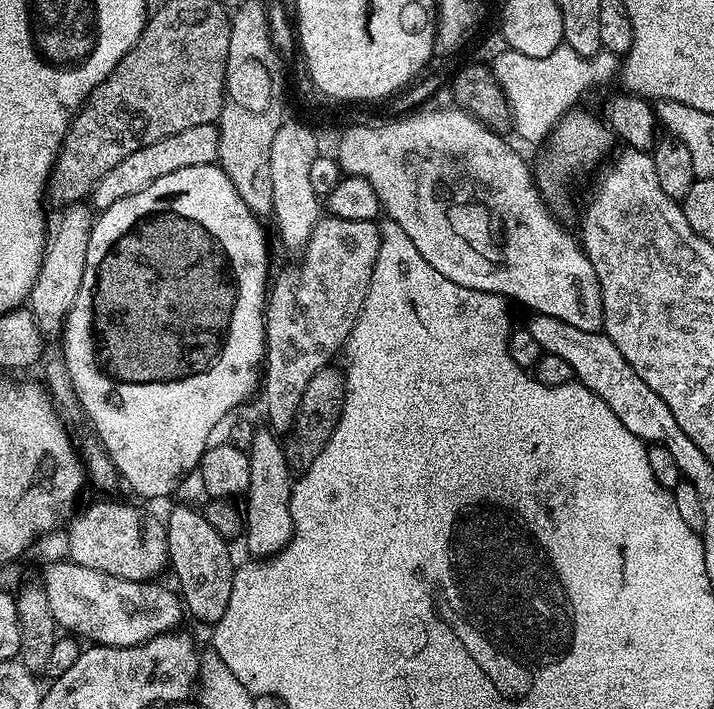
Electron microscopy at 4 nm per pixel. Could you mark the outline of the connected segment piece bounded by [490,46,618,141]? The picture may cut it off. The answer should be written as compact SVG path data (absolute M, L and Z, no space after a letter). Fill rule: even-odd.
M561 46L546 58L530 58L511 50L498 54L490 65L496 81L508 99L508 109L512 115L511 123L516 124L516 132L524 140L545 139L546 133L558 123L567 112L573 111L576 99L591 84L604 80L615 73L618 68L618 57L612 52L603 50L589 58L579 56L574 49Z

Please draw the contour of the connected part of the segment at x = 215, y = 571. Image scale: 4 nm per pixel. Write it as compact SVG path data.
M188 506L174 507L164 525L167 530L169 567L176 574L181 601L190 618L192 616L207 626L214 626L225 614L230 602L230 590L233 589L236 564L232 562L227 546L229 543L210 526L207 515Z

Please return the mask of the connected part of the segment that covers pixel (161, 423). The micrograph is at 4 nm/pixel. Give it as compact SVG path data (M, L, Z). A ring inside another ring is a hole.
M219 163L206 166L186 166L186 170L174 170L174 174L162 174L158 182L150 182L146 190L114 202L95 217L90 234L90 250L86 250L86 274L82 274L82 286L68 319L64 321L62 359L68 367L76 397L80 399L83 415L92 419L94 435L114 462L119 479L124 480L140 496L156 500L168 496L180 484L187 472L197 471L204 449L209 447L208 435L219 426L220 420L229 419L228 411L236 408L252 391L257 391L262 380L264 363L264 310L270 286L268 276L268 240L264 237L261 221L238 198L234 182L226 178Z

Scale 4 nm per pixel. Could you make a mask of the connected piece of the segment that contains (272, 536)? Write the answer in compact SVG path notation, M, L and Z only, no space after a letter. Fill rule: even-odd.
M279 443L264 444L260 448L260 464L258 460L258 488L260 492L253 491L252 496L252 524L245 523L242 528L244 544L248 547L249 557L267 558L277 556L290 542L292 537L292 515L290 514L290 498L292 497L293 473L288 470L288 463L284 457L283 447Z

